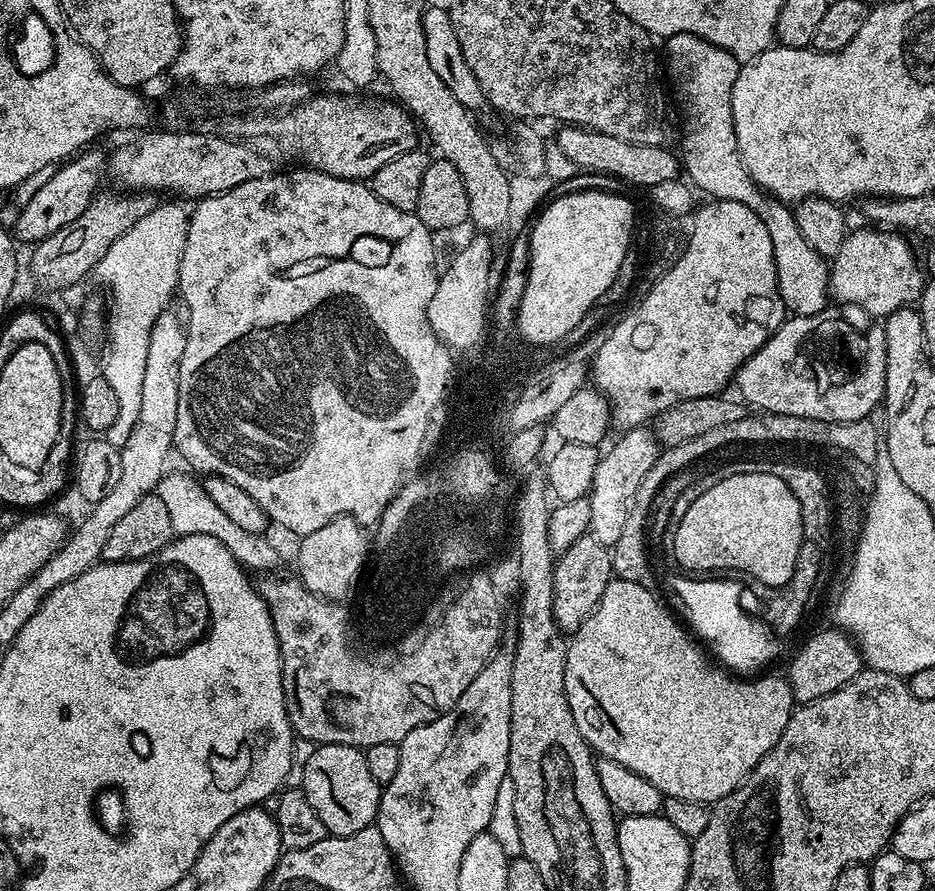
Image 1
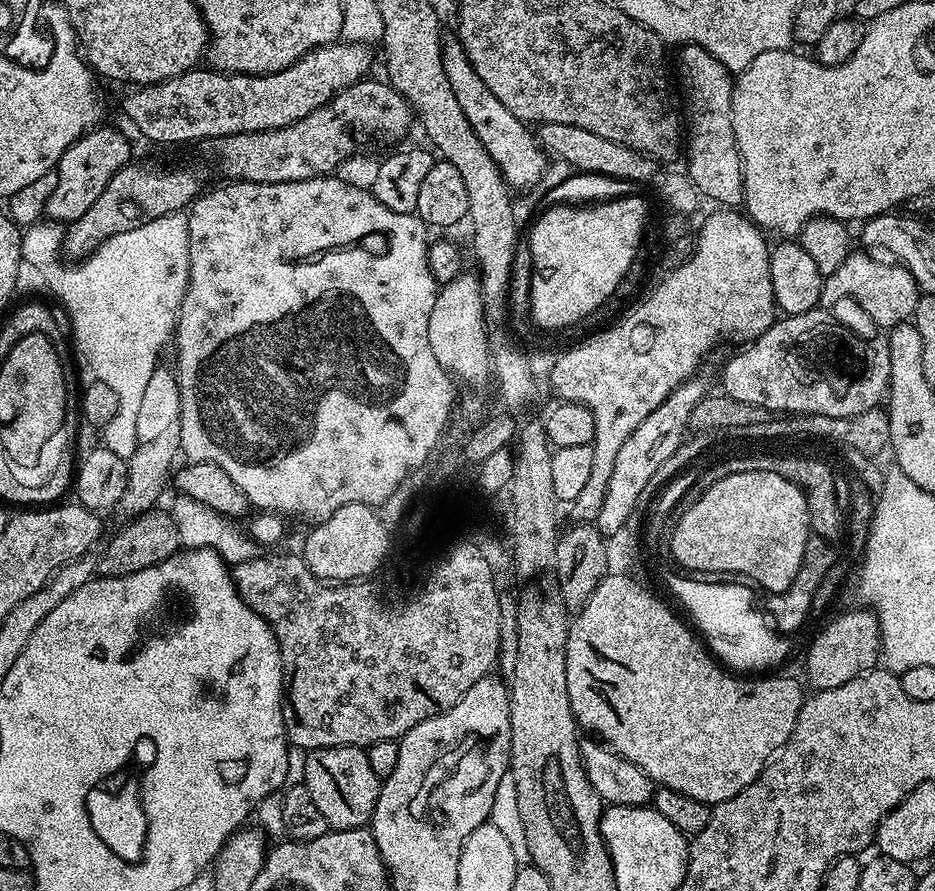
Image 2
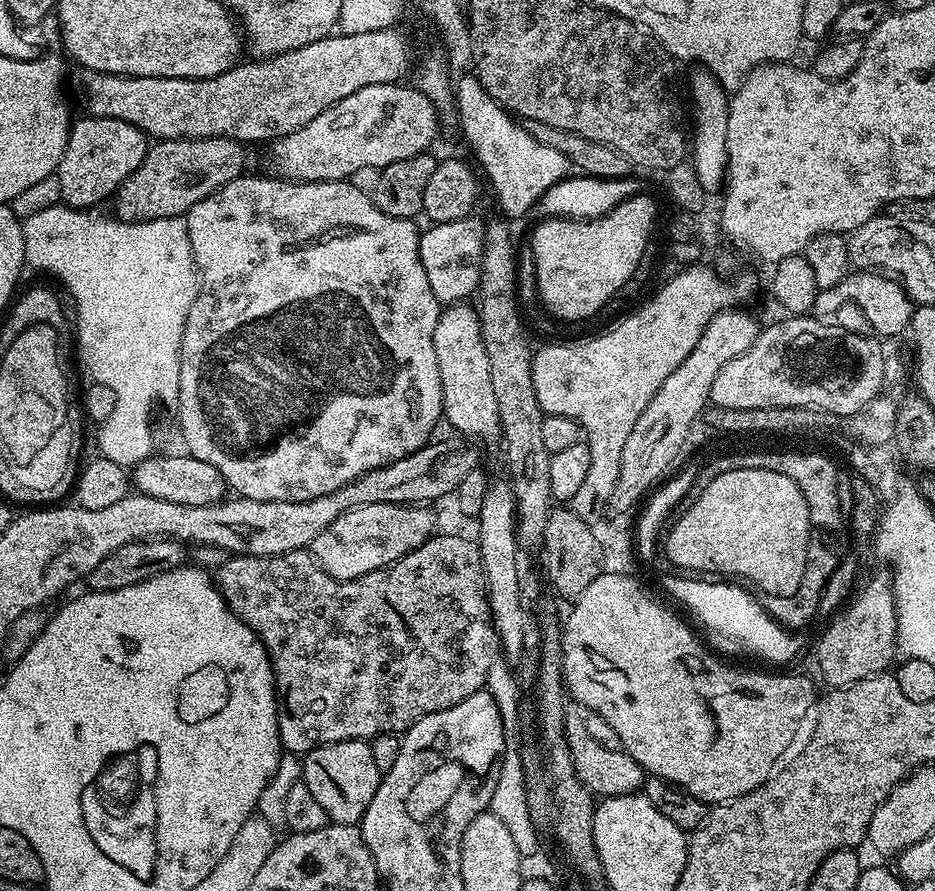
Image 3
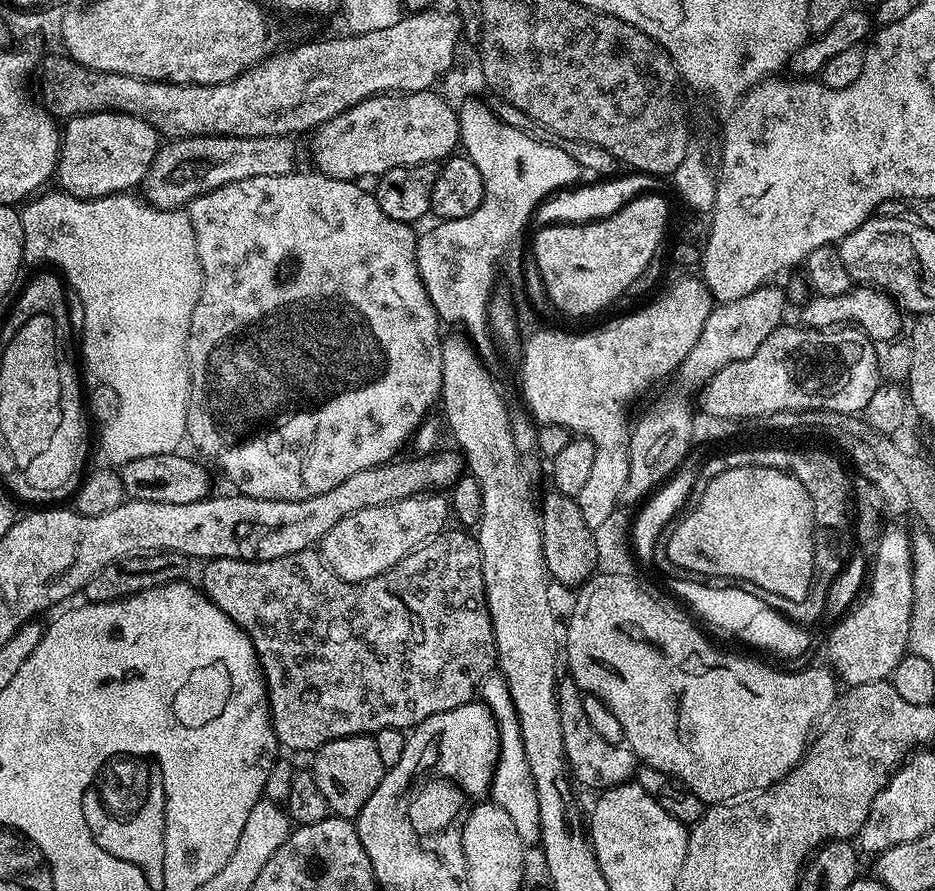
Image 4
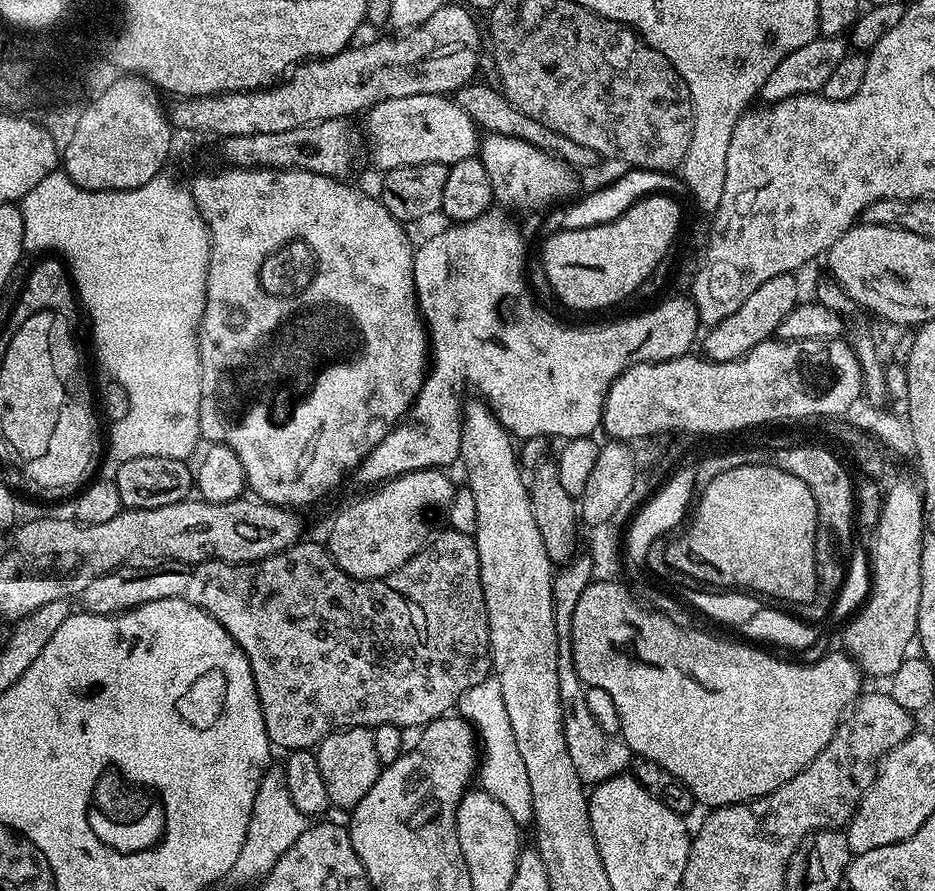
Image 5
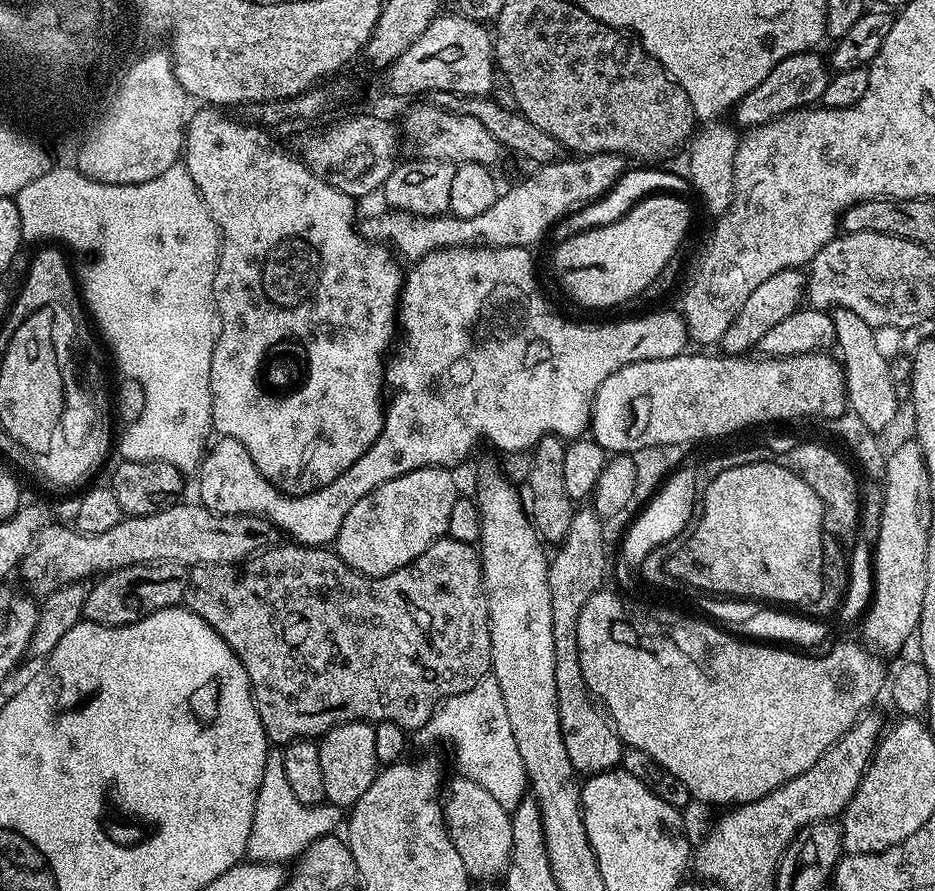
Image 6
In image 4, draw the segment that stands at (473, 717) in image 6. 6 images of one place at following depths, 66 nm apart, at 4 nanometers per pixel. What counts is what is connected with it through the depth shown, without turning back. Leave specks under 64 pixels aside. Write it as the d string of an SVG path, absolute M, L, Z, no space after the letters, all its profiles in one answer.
M493 670L478 689L479 699L492 711L496 725L500 731L500 760L496 764L496 773L490 789L491 803L506 812L510 822L514 822L514 830L525 846L536 846L540 843L540 819L538 818L538 794L534 786L534 778L530 774L530 762L526 762L526 750L522 746L522 734L518 726L518 716L514 710L514 702L510 698L508 684L499 671Z

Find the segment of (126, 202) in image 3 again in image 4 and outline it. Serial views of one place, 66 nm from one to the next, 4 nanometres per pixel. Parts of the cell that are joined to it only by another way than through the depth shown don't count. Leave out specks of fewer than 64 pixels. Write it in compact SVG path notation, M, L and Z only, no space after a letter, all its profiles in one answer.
M186 136L172 138L161 143L154 162L144 176L143 199L154 208L183 209L196 196L218 190L230 182L238 182L255 176L290 176L296 160L295 139L287 136L267 136L266 138L242 138L241 136Z

